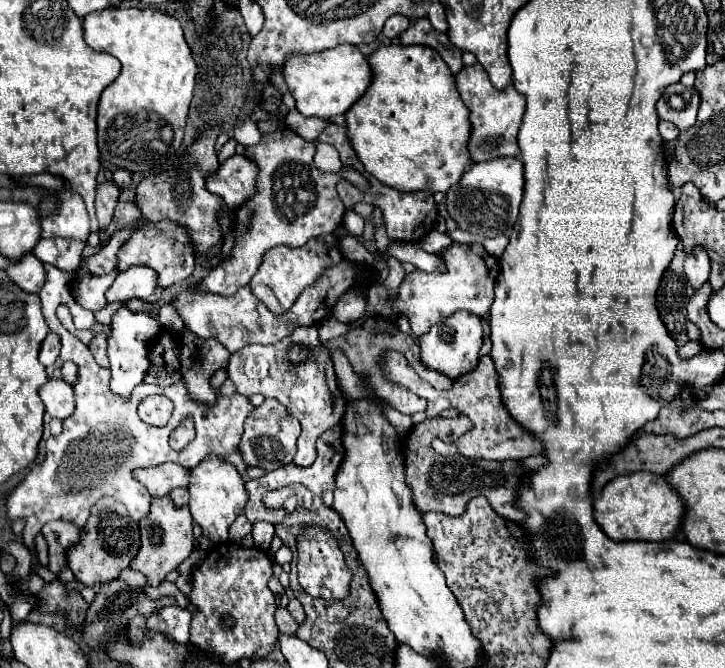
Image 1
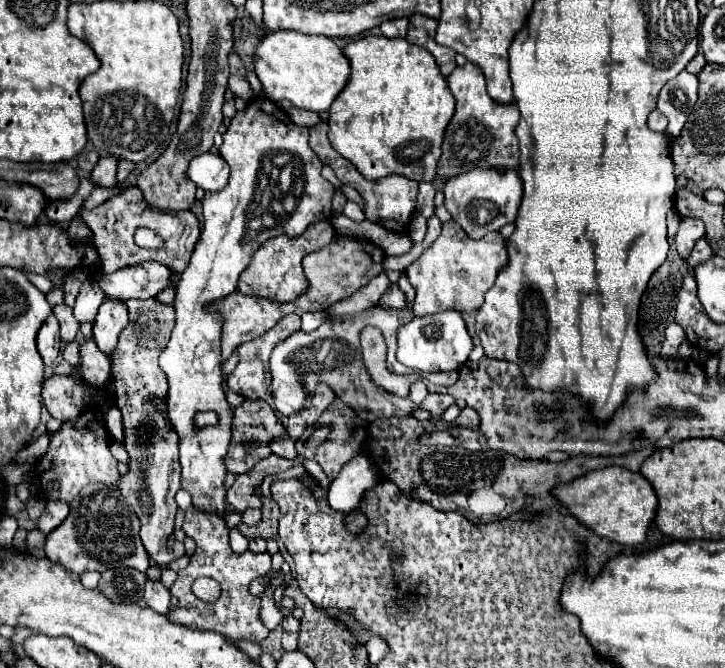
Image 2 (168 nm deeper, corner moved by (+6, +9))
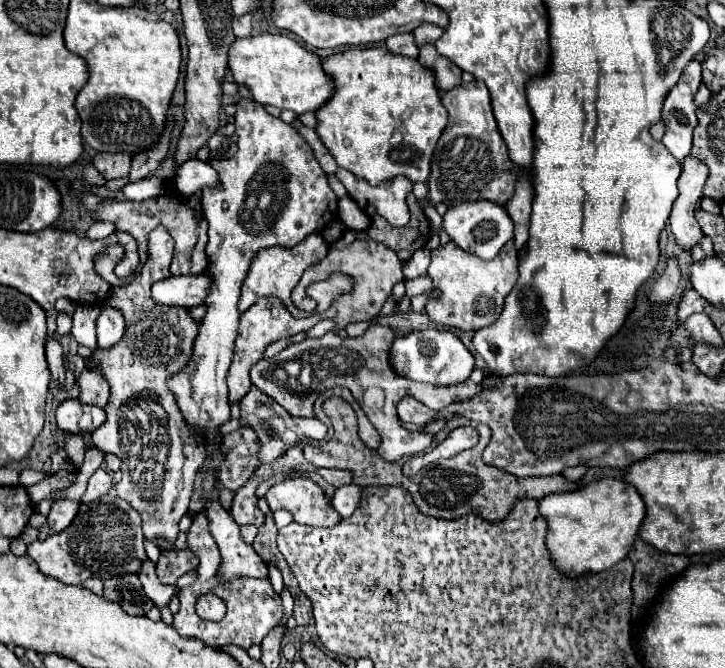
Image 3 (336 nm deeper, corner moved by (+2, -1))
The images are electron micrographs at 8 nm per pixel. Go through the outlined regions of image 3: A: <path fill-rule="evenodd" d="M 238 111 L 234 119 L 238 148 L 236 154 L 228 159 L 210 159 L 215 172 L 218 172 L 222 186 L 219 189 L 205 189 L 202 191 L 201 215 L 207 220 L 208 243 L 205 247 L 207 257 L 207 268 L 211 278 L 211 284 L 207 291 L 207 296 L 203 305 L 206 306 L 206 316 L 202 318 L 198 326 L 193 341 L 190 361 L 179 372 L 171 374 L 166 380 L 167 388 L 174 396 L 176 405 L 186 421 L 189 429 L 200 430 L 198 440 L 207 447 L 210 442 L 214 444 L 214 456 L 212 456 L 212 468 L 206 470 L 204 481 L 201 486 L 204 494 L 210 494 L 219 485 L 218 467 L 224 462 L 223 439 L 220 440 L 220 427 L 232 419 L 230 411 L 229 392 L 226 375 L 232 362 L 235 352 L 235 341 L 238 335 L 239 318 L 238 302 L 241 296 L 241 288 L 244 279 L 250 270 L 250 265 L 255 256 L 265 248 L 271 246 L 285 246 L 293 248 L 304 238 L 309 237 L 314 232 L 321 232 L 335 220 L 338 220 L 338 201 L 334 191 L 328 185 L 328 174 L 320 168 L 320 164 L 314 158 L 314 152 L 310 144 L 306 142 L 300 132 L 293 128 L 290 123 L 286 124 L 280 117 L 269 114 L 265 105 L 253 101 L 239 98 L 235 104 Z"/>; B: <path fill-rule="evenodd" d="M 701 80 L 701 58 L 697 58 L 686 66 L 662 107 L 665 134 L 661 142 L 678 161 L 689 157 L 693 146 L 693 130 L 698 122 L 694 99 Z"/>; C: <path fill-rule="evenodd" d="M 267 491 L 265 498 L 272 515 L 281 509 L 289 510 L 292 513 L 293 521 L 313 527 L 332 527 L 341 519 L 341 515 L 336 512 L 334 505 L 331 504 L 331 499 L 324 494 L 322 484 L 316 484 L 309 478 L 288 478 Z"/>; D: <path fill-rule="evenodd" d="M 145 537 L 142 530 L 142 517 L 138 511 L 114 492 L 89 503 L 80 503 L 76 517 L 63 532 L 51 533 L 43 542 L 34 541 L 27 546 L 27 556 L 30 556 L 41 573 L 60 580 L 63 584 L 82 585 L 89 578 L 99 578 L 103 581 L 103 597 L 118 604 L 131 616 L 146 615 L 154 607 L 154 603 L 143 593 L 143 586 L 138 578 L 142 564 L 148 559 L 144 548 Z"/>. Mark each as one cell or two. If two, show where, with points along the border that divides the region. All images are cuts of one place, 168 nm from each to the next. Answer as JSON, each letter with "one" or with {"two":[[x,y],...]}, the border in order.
{"A":"one","B":"one","C":"one","D":{"two":[[136,575],[134,573],[124,573],[103,581]]}}

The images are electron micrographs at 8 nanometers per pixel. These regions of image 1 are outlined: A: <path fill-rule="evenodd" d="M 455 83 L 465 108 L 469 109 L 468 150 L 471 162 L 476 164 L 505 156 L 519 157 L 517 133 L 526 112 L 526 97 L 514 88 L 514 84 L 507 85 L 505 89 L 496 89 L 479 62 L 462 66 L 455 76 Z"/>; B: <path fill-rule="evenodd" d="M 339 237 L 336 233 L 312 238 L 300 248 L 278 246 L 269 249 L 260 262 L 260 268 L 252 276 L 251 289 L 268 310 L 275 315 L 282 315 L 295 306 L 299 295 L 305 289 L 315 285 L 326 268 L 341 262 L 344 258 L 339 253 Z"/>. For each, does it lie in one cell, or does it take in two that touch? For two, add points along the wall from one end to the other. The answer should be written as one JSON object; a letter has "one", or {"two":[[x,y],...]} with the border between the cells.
{"A":"one","B":"one"}

